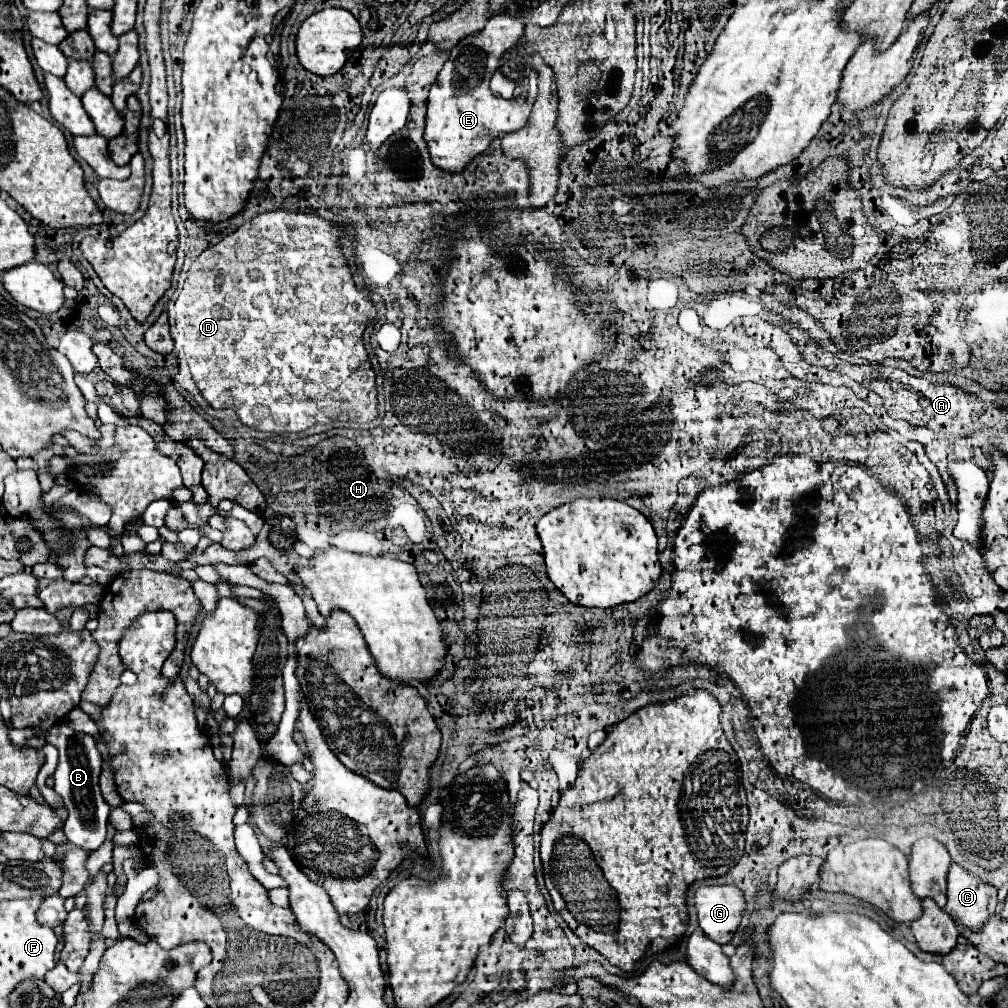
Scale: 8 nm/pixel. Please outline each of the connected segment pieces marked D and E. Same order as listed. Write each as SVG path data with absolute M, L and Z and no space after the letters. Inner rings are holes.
M289 210L263 212L263 214L255 216L251 222L245 222L233 234L225 236L219 244L201 252L199 258L191 264L183 286L177 288L173 292L173 296L169 298L167 312L169 312L171 336L175 340L175 350L179 354L179 360L185 360L189 364L191 376L193 376L199 392L213 408L233 408L243 424L261 428L265 432L277 432L277 434L279 432L301 432L317 422L321 422L321 424L329 424L335 420L369 422L377 416L375 372L371 368L367 350L361 340L365 326L375 316L375 308L373 308L369 296L365 292L359 292L351 280L347 260L337 244L339 234L341 234L339 226L335 222L323 220L321 216L299 214L299 212L289 212Z
M499 12L487 18L485 28L481 32L461 38L459 44L451 48L451 54L429 92L425 126L425 140L429 146L431 160L441 170L463 170L473 156L487 150L495 136L515 132L523 128L523 124L527 124L535 92L529 92L525 100L503 100L497 98L489 88L489 80L499 68L501 56L517 44L523 32L525 26L515 16L511 16L509 12Z

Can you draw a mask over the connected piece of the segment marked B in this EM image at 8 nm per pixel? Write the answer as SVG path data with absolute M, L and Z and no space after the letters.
M53 728L47 732L47 742L59 748L59 764L55 770L55 786L53 790L63 798L63 806L69 812L69 818L65 820L63 832L71 844L77 844L81 848L87 848L89 852L97 850L105 840L105 824L107 824L107 812L111 806L103 800L99 790L99 774L103 758L97 750L95 738L91 734L75 732L71 728Z

